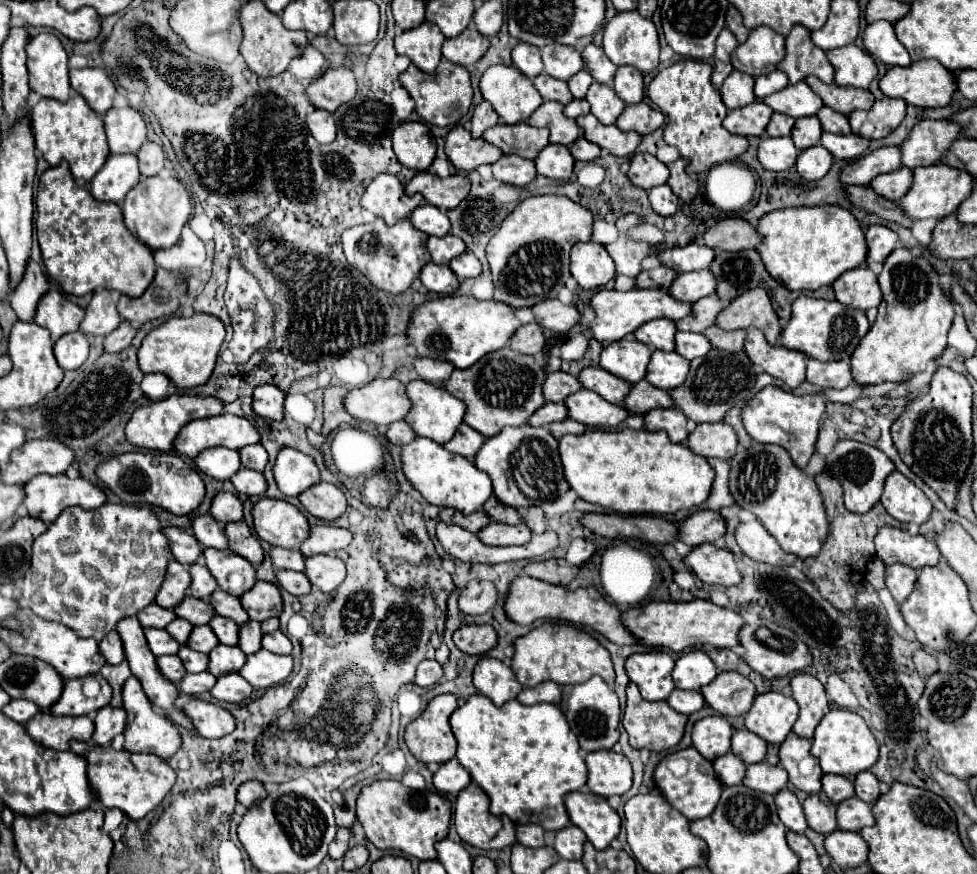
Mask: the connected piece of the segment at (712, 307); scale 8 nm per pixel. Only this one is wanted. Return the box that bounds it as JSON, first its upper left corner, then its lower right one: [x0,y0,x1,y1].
[677,296,723,332]

